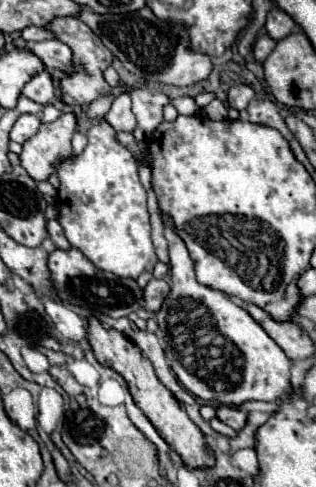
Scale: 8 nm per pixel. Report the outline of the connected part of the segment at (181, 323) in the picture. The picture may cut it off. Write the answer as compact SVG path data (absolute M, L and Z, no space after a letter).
M164 218L164 236L168 240L170 250L170 294L164 300L164 306L156 314L160 330L166 332L162 336L166 346L166 358L176 372L178 380L190 390L194 396L202 400L216 400L226 406L240 406L248 400L280 400L288 394L290 388L290 360L280 350L280 346L264 332L264 328L240 306L236 306L226 294L218 290L210 290L202 286L194 276L194 264L188 256L188 250L180 236L174 232L172 224Z

